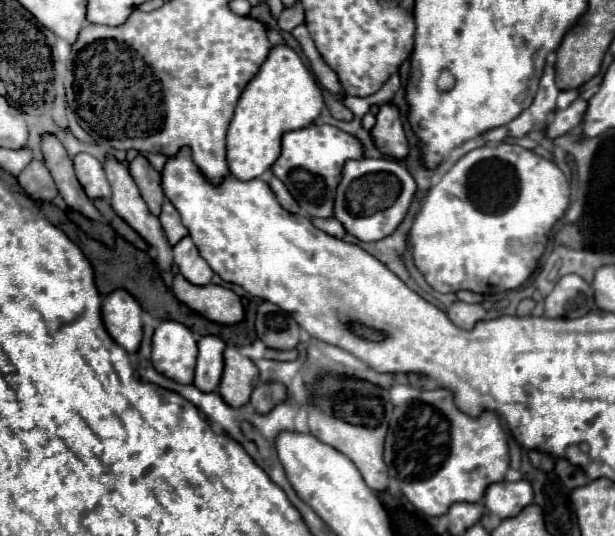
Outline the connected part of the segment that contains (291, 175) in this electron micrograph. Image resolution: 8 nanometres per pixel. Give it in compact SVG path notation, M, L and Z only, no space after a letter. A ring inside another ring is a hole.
M313 123L299 131L289 131L281 139L281 157L273 165L273 175L279 177L307 217L333 217L333 195L339 185L339 173L345 161L363 157L361 141L333 125ZM321 199L321 201L319 201Z

